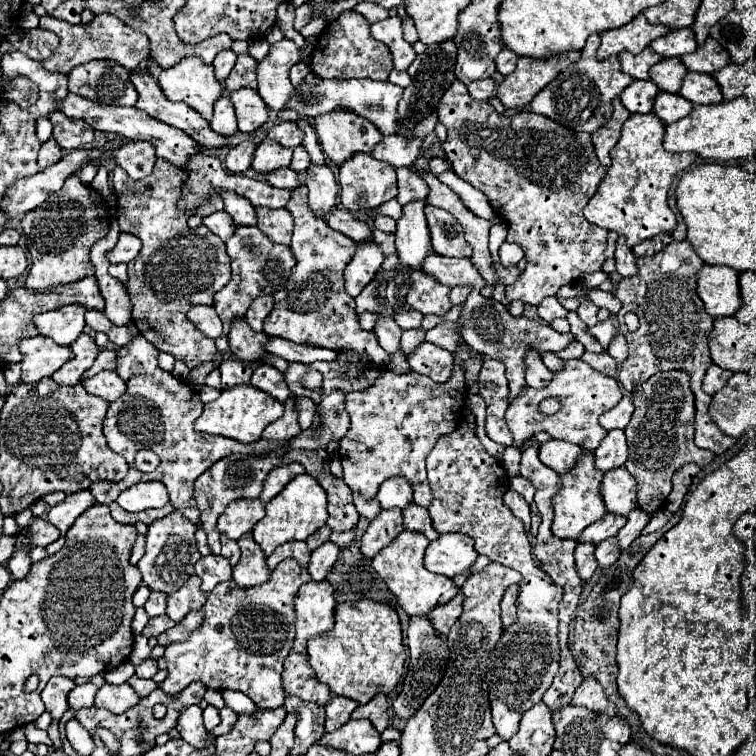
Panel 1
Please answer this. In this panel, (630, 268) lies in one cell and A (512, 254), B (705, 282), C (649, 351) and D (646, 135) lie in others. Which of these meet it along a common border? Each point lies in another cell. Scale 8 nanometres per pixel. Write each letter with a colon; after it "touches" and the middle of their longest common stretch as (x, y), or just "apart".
A: apart
B: apart
C: touches (637, 270)
D: touches (626, 240)

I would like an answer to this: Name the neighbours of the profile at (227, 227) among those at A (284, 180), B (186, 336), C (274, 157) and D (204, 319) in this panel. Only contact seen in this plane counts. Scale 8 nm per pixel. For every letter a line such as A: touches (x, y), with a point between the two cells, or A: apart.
A: apart
B: touches (213, 232)
C: apart
D: apart

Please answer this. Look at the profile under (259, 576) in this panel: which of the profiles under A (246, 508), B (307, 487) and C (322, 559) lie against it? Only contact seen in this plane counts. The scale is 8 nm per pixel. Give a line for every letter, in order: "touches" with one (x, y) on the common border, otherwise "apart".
A: touches (243, 535)
B: touches (258, 544)
C: apart

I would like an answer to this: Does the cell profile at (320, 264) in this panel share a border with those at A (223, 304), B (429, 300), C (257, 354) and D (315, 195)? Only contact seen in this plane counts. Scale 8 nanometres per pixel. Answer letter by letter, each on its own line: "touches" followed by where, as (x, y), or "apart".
A: touches (290, 270)
B: touches (354, 307)
C: touches (267, 333)
D: touches (307, 203)

